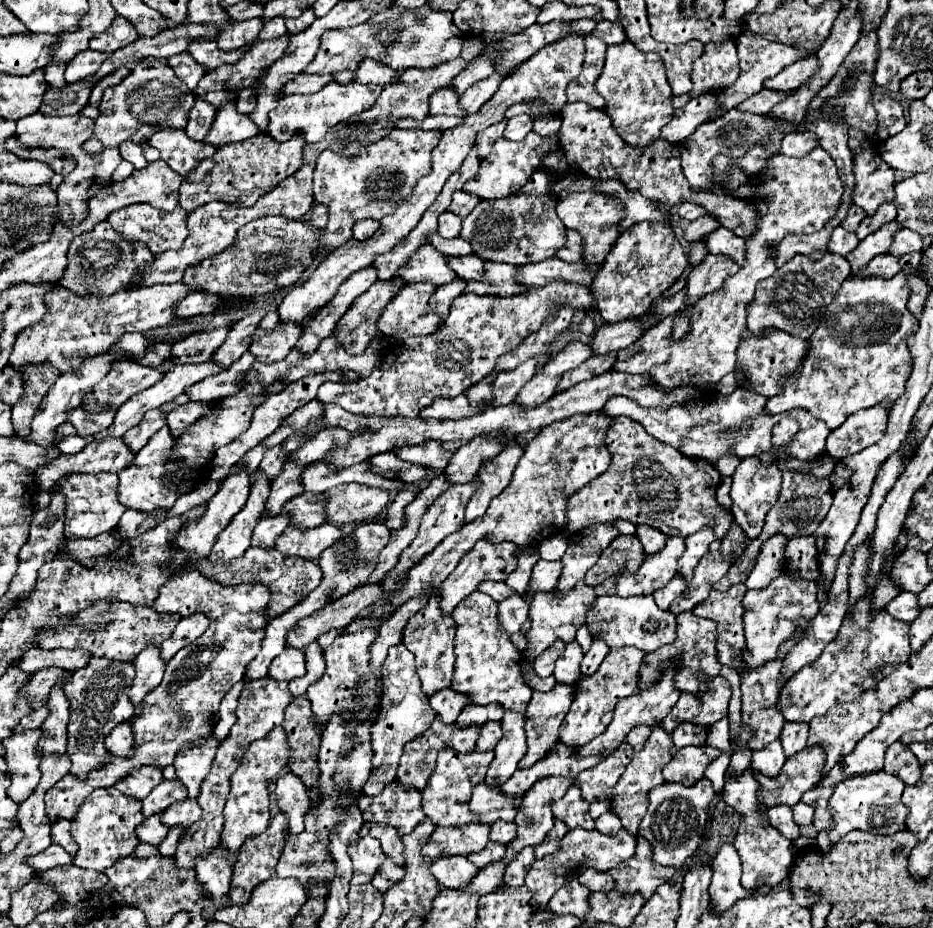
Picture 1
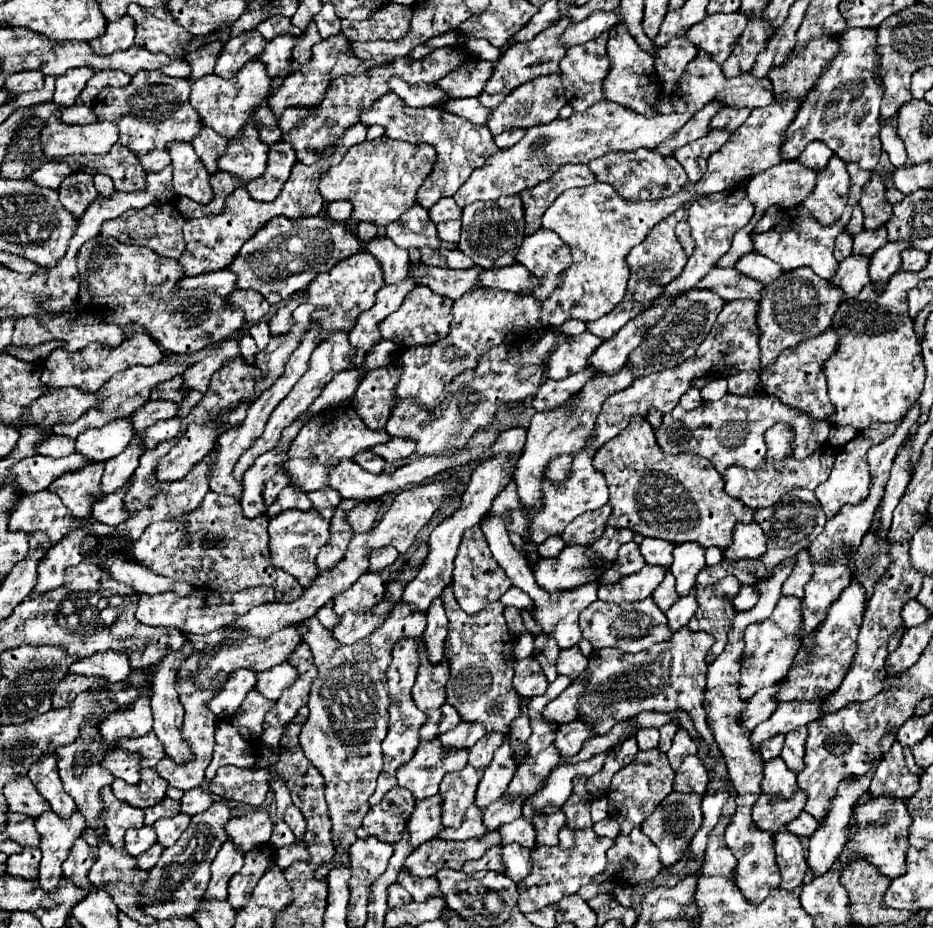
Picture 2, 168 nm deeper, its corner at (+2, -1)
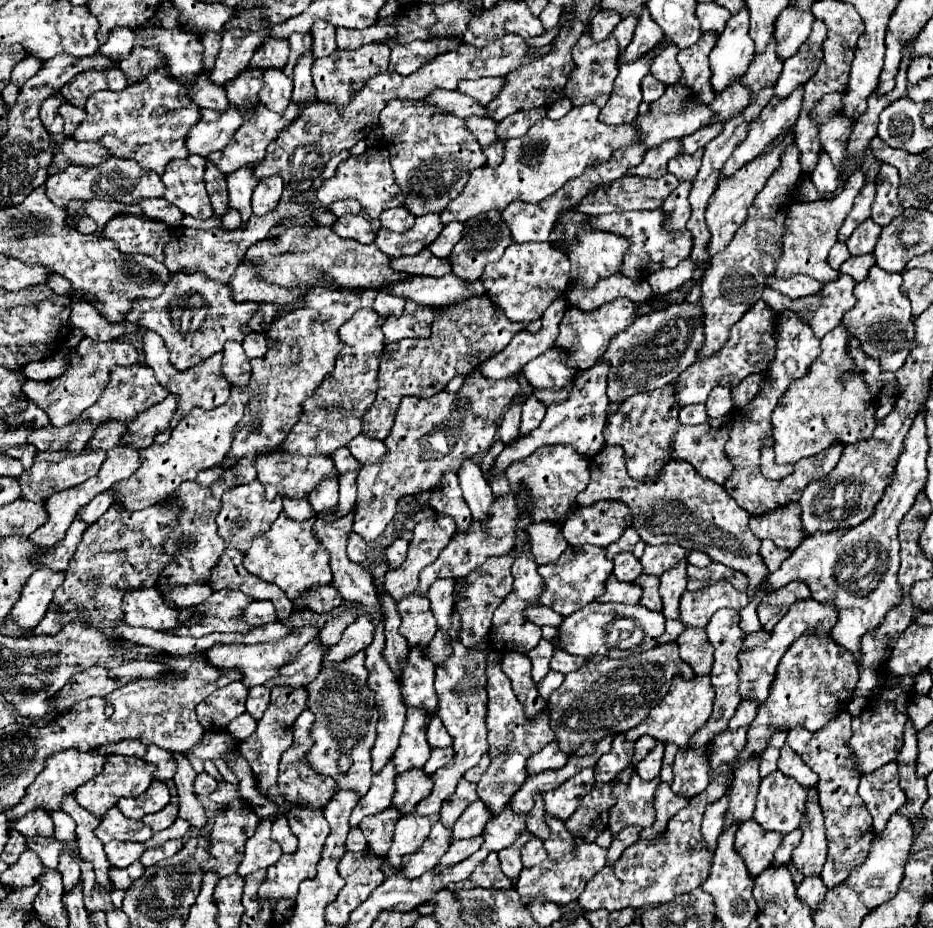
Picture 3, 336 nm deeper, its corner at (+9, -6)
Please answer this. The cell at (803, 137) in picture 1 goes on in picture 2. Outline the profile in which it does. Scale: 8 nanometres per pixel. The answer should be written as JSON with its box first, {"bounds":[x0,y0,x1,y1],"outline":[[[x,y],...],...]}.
{"bounds":[798,143,830,171],"outline":[[[810,143],[804,153],[798,157],[798,163],[814,169],[814,171],[822,171],[822,167],[826,167],[826,163],[830,161],[830,147],[826,147],[824,143]]]}

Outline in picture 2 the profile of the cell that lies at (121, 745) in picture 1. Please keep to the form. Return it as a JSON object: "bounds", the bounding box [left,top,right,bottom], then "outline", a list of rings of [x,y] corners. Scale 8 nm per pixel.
{"bounds":[118,731,166,767],"outline":[[[152,731],[138,739],[122,739],[122,743],[118,743],[118,747],[132,751],[132,753],[140,753],[142,767],[156,767],[166,757],[166,753],[162,751],[162,743],[158,743],[158,737]]]}

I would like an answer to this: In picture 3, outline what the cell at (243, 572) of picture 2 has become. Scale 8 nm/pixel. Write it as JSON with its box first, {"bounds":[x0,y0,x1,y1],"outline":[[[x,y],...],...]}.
{"bounds":[207,548,293,620],"outline":[[[227,548],[219,562],[211,568],[211,576],[207,584],[217,592],[223,588],[241,590],[243,594],[251,596],[253,600],[271,600],[277,608],[277,618],[285,620],[293,612],[293,602],[283,596],[281,588],[277,588],[271,582],[263,582],[257,576],[249,574],[243,568],[243,552],[237,552],[233,548]]]}

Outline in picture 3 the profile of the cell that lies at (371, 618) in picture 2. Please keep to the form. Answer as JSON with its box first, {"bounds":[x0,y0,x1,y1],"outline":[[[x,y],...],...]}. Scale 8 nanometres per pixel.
{"bounds":[267,636,331,688],"outline":[[[319,636],[313,638],[301,652],[295,656],[295,660],[287,662],[283,666],[283,672],[279,680],[271,680],[267,686],[273,688],[275,684],[291,684],[291,686],[305,686],[307,682],[315,680],[319,674],[319,668],[323,664],[325,654],[331,650],[331,646],[323,646],[319,642]]]}

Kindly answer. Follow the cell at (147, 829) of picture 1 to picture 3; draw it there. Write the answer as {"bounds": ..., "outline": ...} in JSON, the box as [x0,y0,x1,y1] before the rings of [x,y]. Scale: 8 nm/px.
{"bounds":[105,842,147,868],"outline":[[[111,842],[111,844],[105,844],[105,852],[109,856],[109,862],[117,868],[127,868],[135,860],[139,860],[141,854],[145,852],[145,848],[147,846],[143,842]]]}

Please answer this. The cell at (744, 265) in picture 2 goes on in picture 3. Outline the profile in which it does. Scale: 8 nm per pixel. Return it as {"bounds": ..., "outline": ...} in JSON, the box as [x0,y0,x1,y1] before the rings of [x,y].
{"bounds":[765,274,821,298],"outline":[[[795,274],[795,276],[789,276],[789,278],[767,276],[765,286],[773,288],[773,290],[777,290],[781,294],[787,294],[789,298],[803,298],[803,296],[819,292],[819,288],[821,288],[815,278],[805,276],[805,274]]]}

